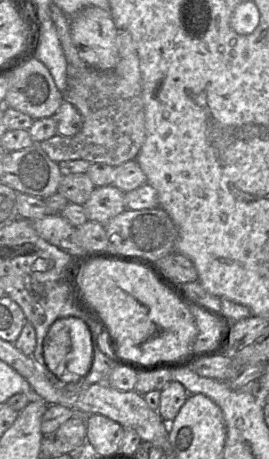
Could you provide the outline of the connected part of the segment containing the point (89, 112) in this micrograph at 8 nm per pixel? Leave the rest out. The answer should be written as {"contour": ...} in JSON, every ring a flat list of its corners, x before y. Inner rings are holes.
{"contour":[[118,29,117,45,119,61,113,69,101,71,88,66,73,76,67,75,65,99,81,114,83,127,74,136,56,134,40,143,49,158,56,163,86,160,90,163,105,163,115,168,136,159,146,139,140,62,128,31]]}

